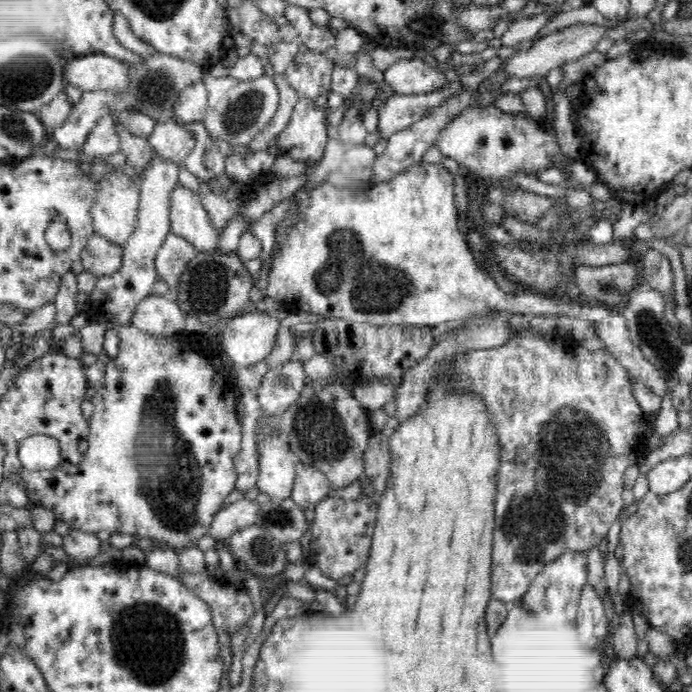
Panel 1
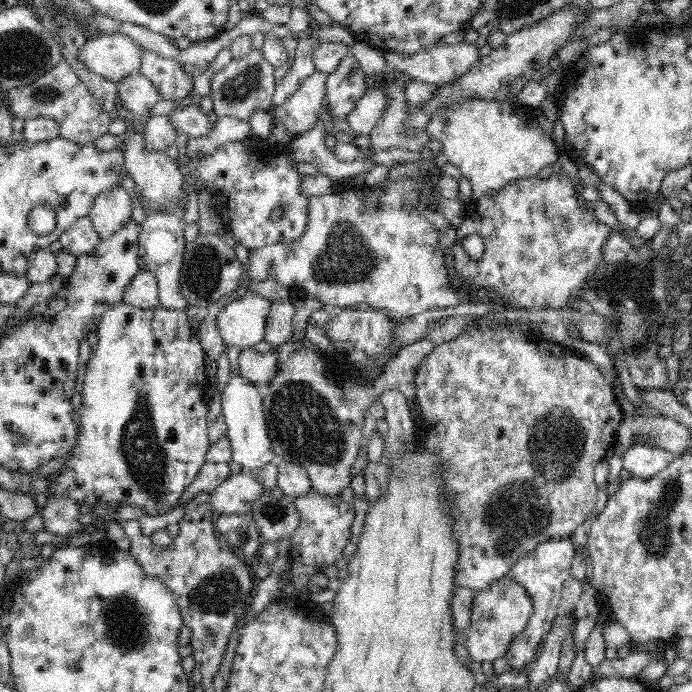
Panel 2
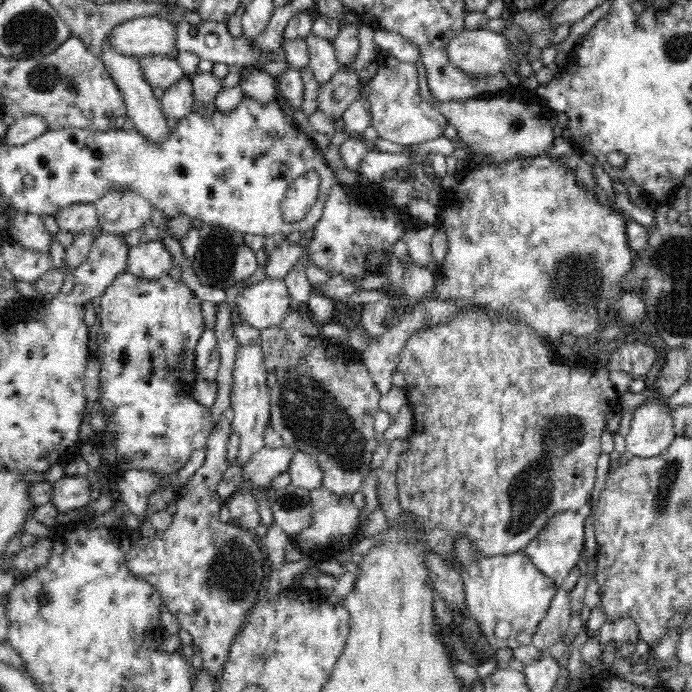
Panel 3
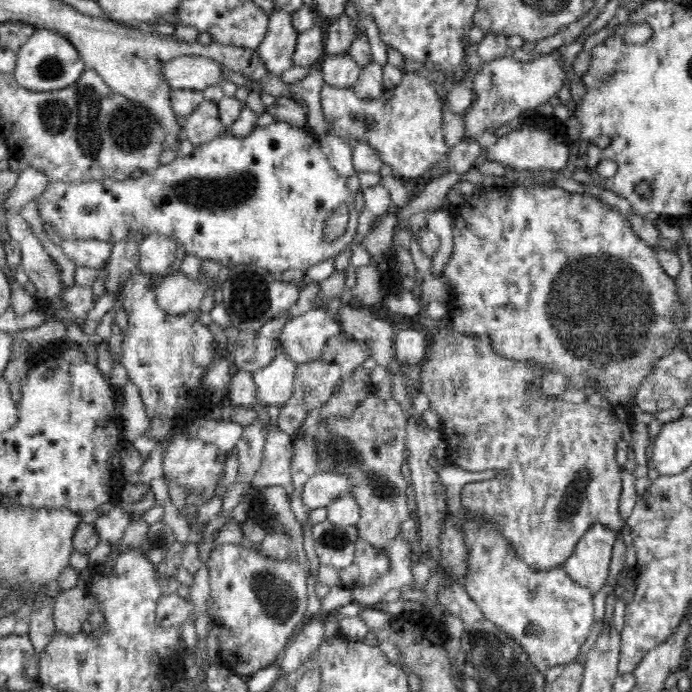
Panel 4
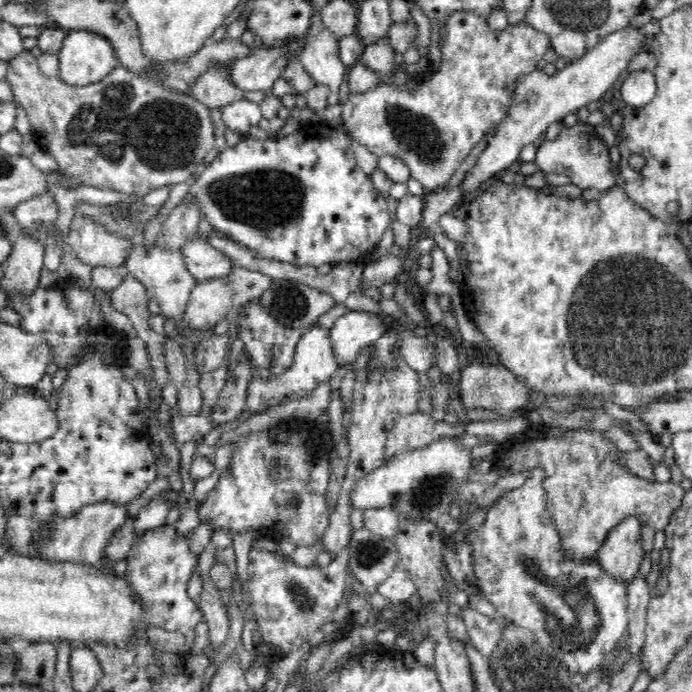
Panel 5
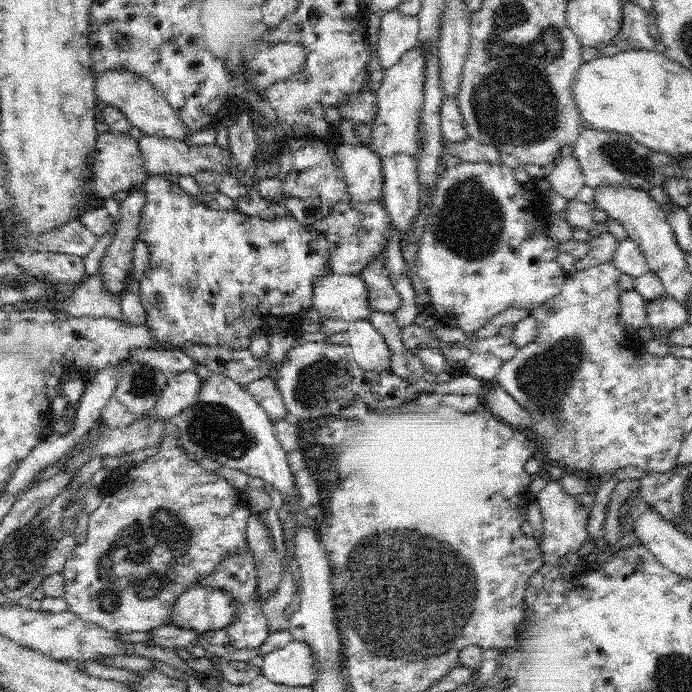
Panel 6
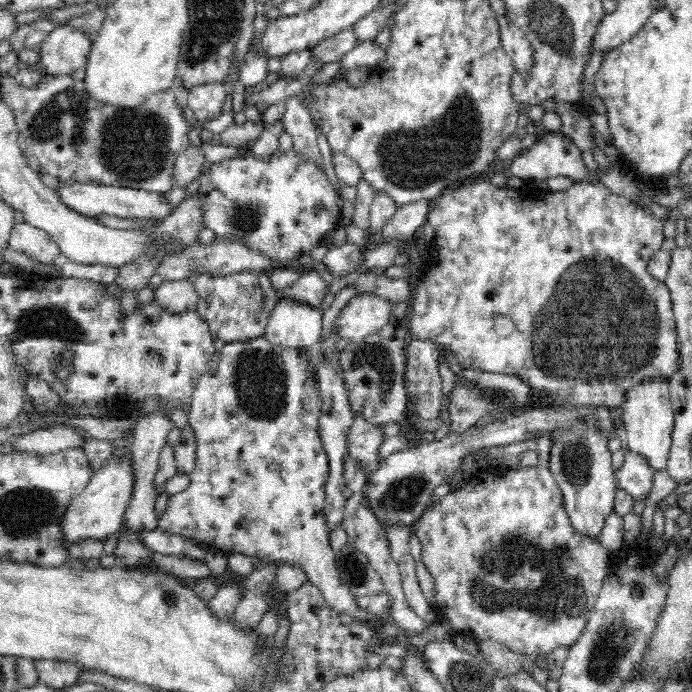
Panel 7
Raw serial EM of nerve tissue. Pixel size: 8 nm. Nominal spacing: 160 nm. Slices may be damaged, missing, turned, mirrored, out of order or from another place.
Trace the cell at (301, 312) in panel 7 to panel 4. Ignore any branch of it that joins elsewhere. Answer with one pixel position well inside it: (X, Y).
(275, 385)

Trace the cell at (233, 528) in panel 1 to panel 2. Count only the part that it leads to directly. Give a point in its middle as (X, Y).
(237, 495)

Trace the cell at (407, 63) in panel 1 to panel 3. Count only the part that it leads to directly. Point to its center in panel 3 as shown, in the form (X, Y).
(479, 53)

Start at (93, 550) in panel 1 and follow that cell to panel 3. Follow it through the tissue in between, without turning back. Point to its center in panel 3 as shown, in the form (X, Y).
(71, 494)

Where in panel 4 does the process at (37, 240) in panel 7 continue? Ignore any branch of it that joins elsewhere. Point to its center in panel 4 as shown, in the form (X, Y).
(90, 254)

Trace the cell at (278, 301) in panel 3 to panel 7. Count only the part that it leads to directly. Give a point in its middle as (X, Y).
(365, 315)

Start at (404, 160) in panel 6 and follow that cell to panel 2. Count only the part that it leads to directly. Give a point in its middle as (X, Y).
(110, 211)

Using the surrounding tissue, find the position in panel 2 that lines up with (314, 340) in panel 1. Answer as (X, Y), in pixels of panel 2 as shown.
(297, 325)

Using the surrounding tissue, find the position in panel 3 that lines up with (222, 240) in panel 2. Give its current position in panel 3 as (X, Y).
(229, 223)

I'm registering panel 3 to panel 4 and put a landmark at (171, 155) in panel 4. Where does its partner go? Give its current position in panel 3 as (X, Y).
(150, 120)

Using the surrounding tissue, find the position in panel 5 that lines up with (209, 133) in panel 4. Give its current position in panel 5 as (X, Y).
(243, 134)

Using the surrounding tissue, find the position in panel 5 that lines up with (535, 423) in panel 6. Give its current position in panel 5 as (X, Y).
(480, 172)

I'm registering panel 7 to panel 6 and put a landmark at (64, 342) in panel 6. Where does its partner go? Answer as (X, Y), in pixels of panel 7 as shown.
(303, 637)

